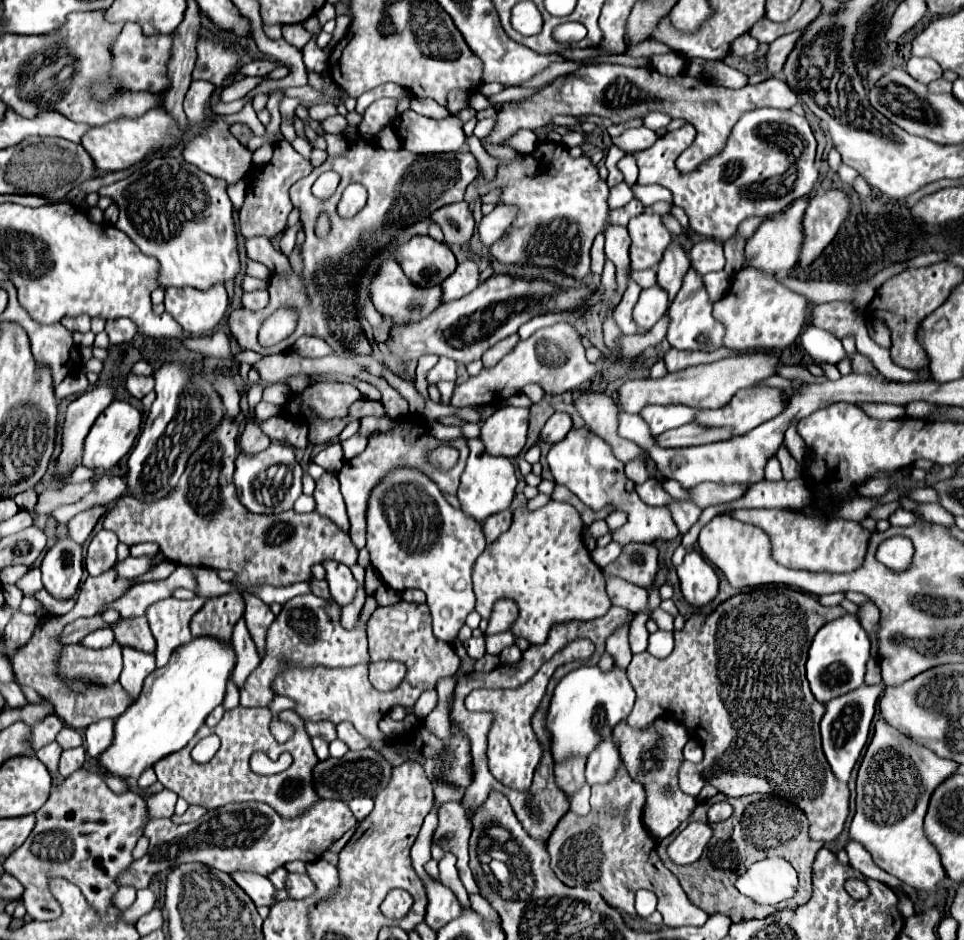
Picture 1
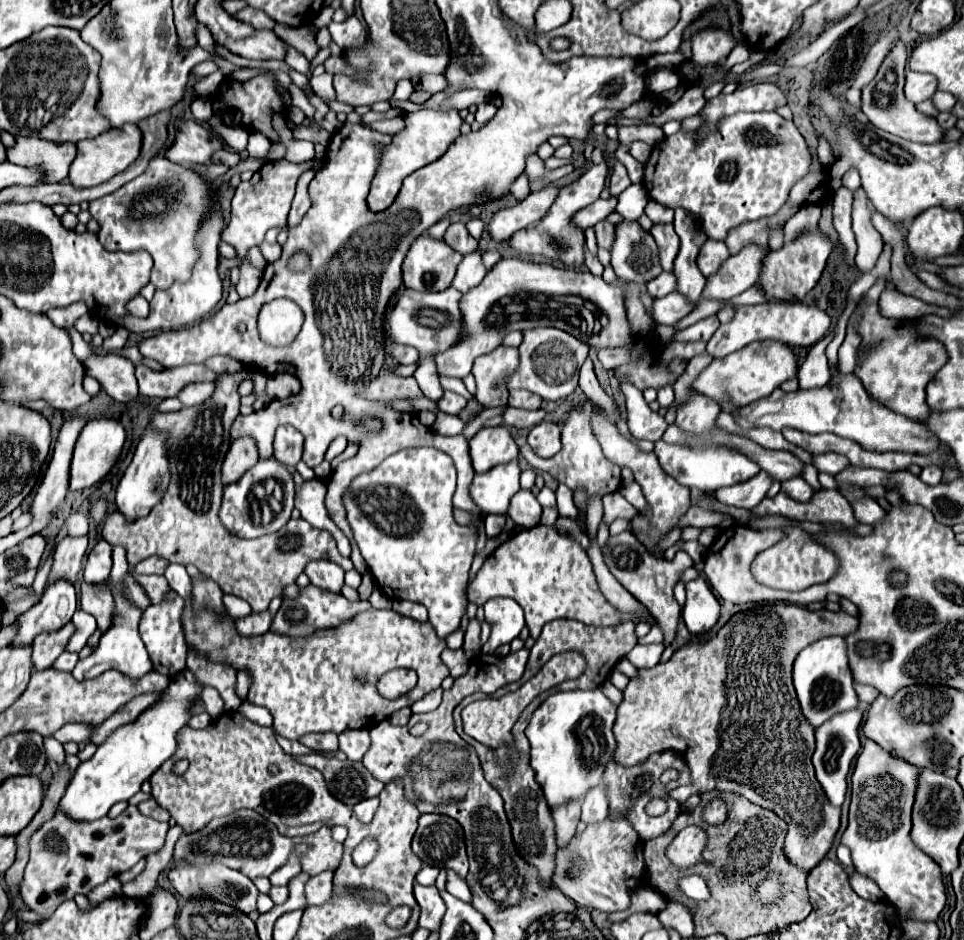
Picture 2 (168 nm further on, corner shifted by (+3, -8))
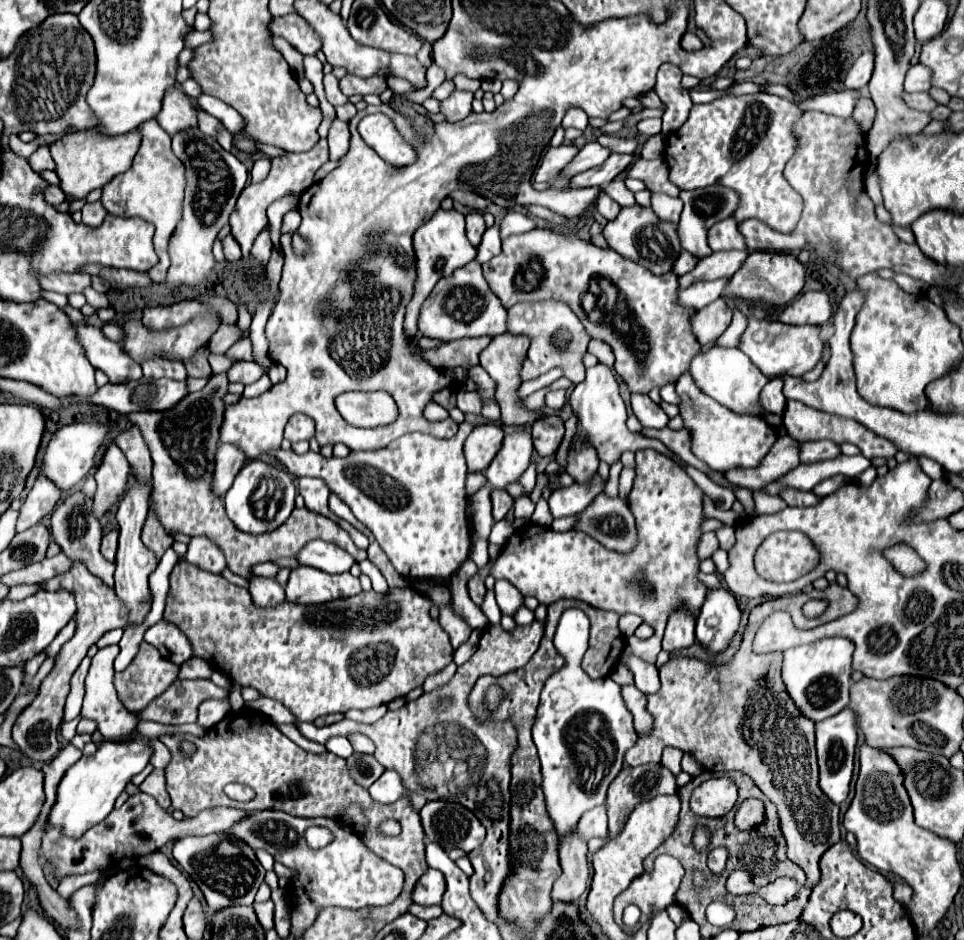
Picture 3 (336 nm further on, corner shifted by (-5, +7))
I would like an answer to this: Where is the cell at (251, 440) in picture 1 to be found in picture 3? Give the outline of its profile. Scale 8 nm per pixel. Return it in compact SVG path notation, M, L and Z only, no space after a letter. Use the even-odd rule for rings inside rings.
M221 444L215 454L215 492L225 494L245 462L247 456L237 448L237 444Z

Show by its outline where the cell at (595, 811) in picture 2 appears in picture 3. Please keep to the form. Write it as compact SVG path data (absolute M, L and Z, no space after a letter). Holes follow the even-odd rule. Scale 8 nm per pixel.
M601 804L601 806L587 810L579 820L579 832L585 836L585 840L589 840L591 836L605 838L605 834L607 834L607 806Z

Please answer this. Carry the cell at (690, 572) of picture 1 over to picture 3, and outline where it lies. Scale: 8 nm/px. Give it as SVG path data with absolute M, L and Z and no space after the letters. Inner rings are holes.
M709 588L697 616L697 640L709 652L721 652L731 642L739 626L739 608L727 588Z

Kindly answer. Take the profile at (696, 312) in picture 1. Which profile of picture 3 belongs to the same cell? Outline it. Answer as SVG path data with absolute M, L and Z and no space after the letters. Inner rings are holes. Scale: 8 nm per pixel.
M707 186L707 188L699 188L699 190L691 190L691 192L681 192L681 200L685 204L681 220L677 224L677 232L679 232L679 238L681 238L681 248L701 260L701 258L711 254L711 248L707 244L709 228L713 224L717 224L719 220L725 220L727 216L731 216L731 212L735 210L735 204L739 200L735 196L735 192L731 192L725 186Z

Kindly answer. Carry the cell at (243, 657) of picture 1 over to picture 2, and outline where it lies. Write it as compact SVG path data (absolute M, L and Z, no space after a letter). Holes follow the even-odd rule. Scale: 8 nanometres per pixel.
M263 611L263 613L251 613L243 619L237 619L237 631L241 635L259 635L259 633L267 633L269 631L269 625L271 625L273 617L269 611Z

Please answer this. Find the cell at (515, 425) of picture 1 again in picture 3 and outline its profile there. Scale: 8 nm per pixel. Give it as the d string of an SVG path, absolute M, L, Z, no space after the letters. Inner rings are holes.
M487 422L487 424L479 424L469 438L465 440L465 458L467 458L467 466L469 472L483 472L483 468L487 468L487 464L491 464L491 460L495 458L495 454L499 452L501 444L503 444L503 428L497 422Z

